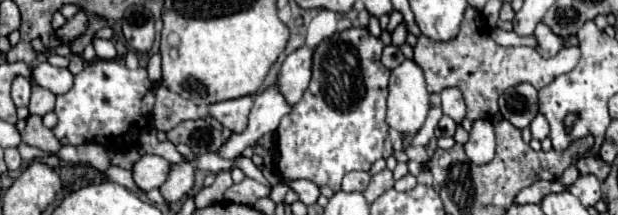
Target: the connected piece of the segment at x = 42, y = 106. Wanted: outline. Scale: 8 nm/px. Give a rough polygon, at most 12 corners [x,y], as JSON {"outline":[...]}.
{"outline":[[36,85],[30,114],[44,116],[55,108],[55,94]]}

